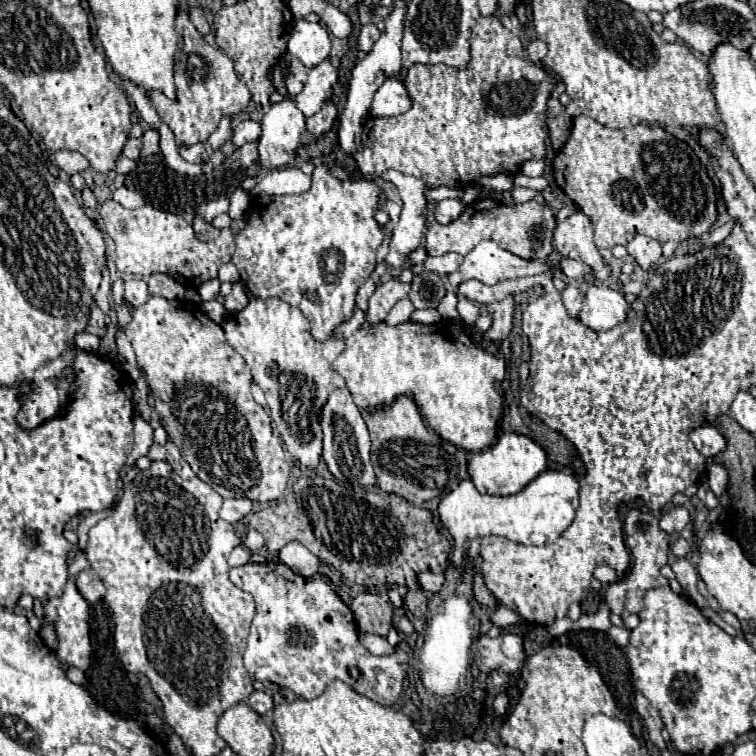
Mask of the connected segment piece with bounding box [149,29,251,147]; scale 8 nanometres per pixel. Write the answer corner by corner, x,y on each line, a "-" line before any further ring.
185,29
183,51
179,51
175,59
175,87
177,87
175,101
163,97
161,93
149,93
149,99
157,109
161,121
167,123
169,129
173,131
179,147
205,143
207,137
217,129
221,117
241,113
251,101
247,87
239,81
237,75
233,77
233,61
217,47
211,47
203,39
203,35
197,33
197,29

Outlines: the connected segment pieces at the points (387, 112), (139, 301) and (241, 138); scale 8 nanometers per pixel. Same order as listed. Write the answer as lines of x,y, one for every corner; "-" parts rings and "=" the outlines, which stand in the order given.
389,77
375,93
371,113
375,117
391,117
401,115
407,109
411,109
411,97
407,93
407,87
403,81
=
125,279
125,301
133,307
143,305
149,299
147,283
143,279
=
241,121
235,129
233,129
233,143
237,147
245,145
245,143
251,143
251,141
257,141
261,137
261,123
257,121

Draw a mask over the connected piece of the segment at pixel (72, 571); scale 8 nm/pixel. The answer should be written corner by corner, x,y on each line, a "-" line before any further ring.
77,553
77,557
75,557
73,563
69,565
69,577
75,579
83,569
89,569
89,561
87,561
85,553

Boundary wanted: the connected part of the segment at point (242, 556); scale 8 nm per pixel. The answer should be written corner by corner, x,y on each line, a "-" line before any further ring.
235,547
233,549
233,553
229,555
229,565
231,567
239,567
239,565
245,565
245,563
249,563
249,557
251,557
251,551
247,551
245,547

